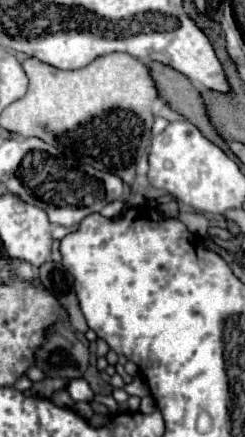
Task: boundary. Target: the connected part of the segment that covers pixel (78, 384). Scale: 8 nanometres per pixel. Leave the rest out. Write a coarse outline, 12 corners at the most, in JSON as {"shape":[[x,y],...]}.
{"shape":[[73,379],[67,393],[73,401],[91,401],[93,391],[87,381]]}

